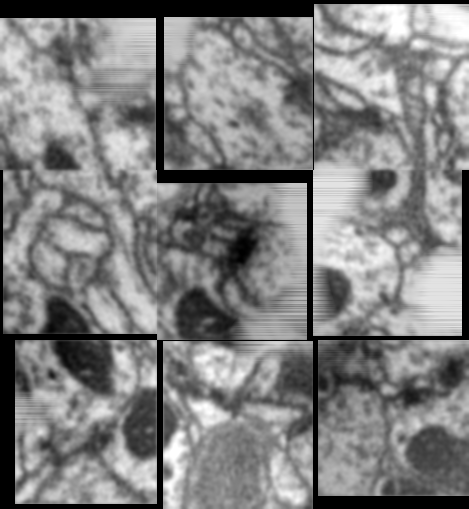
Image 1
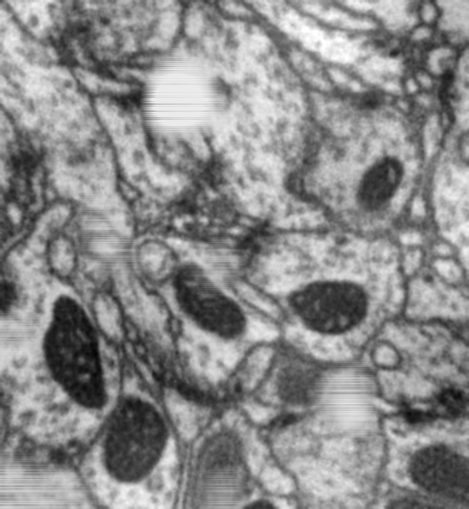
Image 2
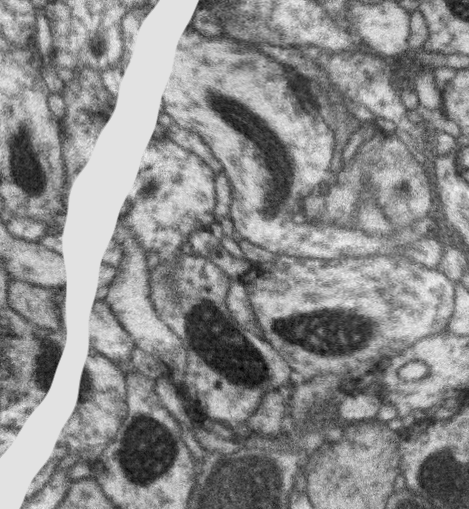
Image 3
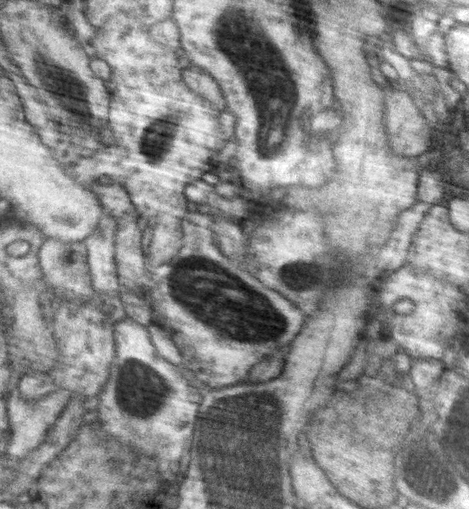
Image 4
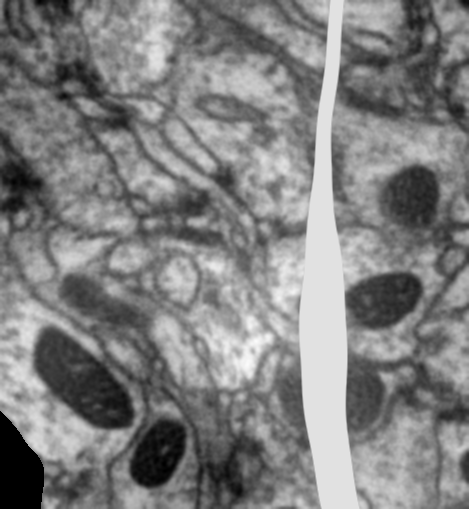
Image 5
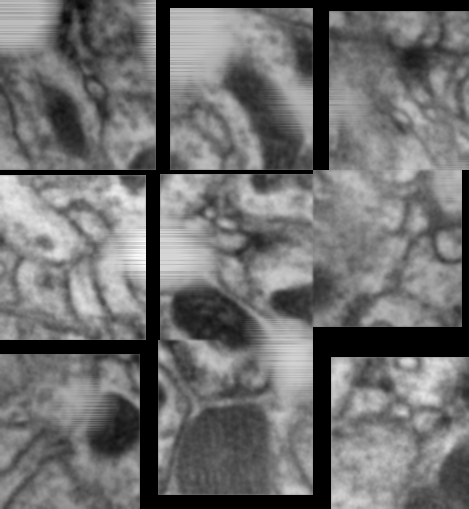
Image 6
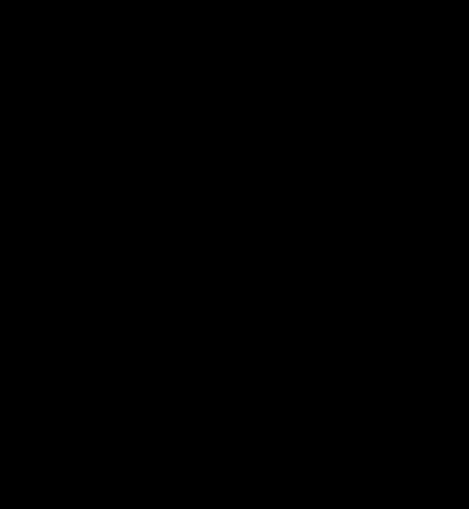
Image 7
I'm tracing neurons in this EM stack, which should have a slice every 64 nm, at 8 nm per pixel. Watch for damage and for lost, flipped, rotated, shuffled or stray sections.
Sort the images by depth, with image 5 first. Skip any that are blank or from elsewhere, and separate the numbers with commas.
5, 2, 1, 3, 6, 4

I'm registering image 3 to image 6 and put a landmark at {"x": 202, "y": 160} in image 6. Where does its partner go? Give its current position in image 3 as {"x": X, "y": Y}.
{"x": 192, "y": 172}

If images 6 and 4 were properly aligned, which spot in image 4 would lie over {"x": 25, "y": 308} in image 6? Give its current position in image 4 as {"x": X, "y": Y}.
{"x": 46, "y": 283}

